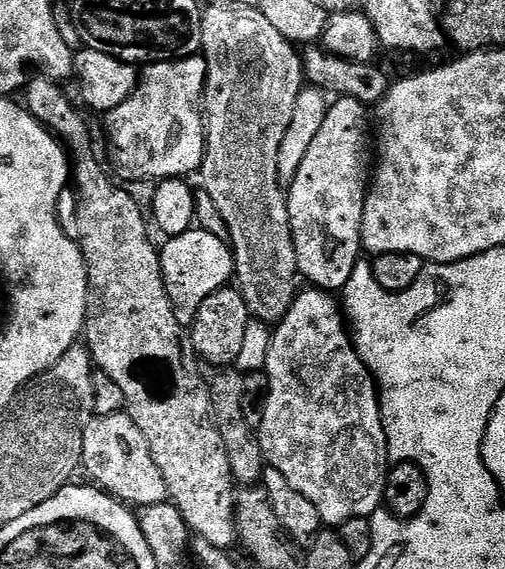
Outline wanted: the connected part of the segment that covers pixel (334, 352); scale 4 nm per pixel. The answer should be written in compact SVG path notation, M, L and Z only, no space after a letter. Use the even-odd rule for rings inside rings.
M306 288L306 291L299 293L294 302L288 308L288 312L283 316L282 321L273 327L270 335L270 347L266 353L266 364L264 373L266 375L266 392L262 403L262 422L256 428L258 447L262 450L262 457L266 466L276 468L300 496L304 496L316 508L316 512L321 516L323 523L327 527L337 528L349 518L365 518L373 515L374 509L382 506L381 488L384 481L384 465L382 458L387 457L386 453L386 433L382 427L382 407L378 405L378 394L374 385L374 380L370 376L370 370L362 363L357 350L352 345L352 340L348 335L347 327L344 325L343 315L340 313L339 305L334 302L329 293L317 288ZM354 454L370 454L370 466L358 466L354 462Z

